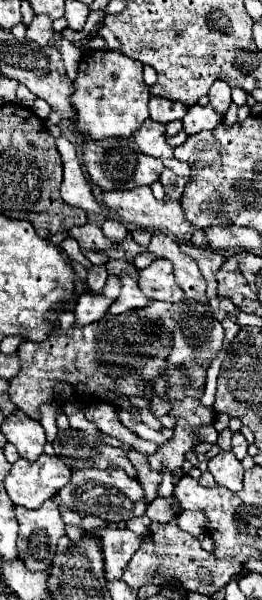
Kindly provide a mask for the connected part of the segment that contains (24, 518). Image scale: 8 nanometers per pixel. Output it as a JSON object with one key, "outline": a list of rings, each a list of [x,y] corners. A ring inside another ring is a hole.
{"outline":[[[50,499],[40,509],[16,507],[16,519],[20,523],[18,551],[30,571],[42,571],[50,567],[54,559],[58,539],[66,533],[58,505]]]}

